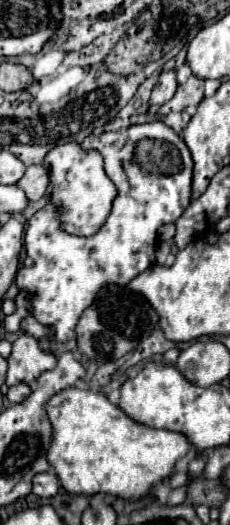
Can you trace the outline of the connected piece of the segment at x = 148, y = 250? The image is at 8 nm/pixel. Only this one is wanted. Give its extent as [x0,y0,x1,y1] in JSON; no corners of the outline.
[17,121,191,341]

